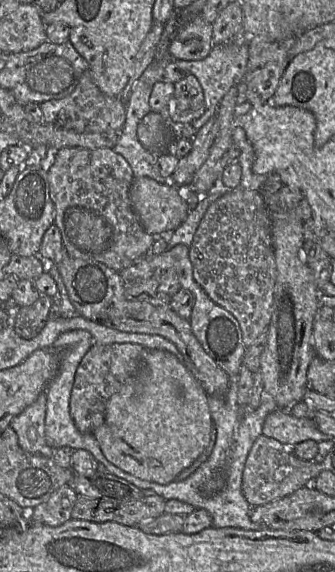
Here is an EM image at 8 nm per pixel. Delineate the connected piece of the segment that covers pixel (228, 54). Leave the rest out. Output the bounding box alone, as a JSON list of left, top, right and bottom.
[171,32,249,130]

